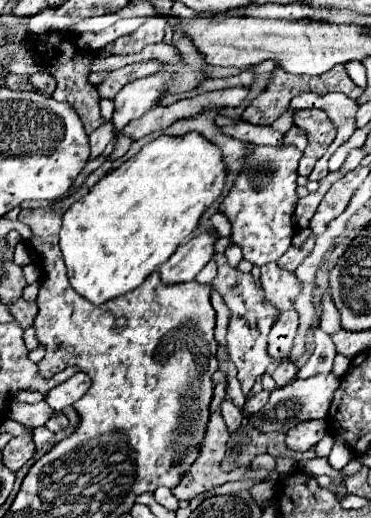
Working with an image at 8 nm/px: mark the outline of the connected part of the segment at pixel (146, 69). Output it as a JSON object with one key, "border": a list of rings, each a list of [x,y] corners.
{"border":[[[145,61],[145,63],[137,63],[137,65],[127,65],[123,69],[111,71],[103,77],[103,81],[97,85],[101,99],[113,99],[127,83],[141,79],[141,77],[149,77],[159,69],[159,61]]]}

